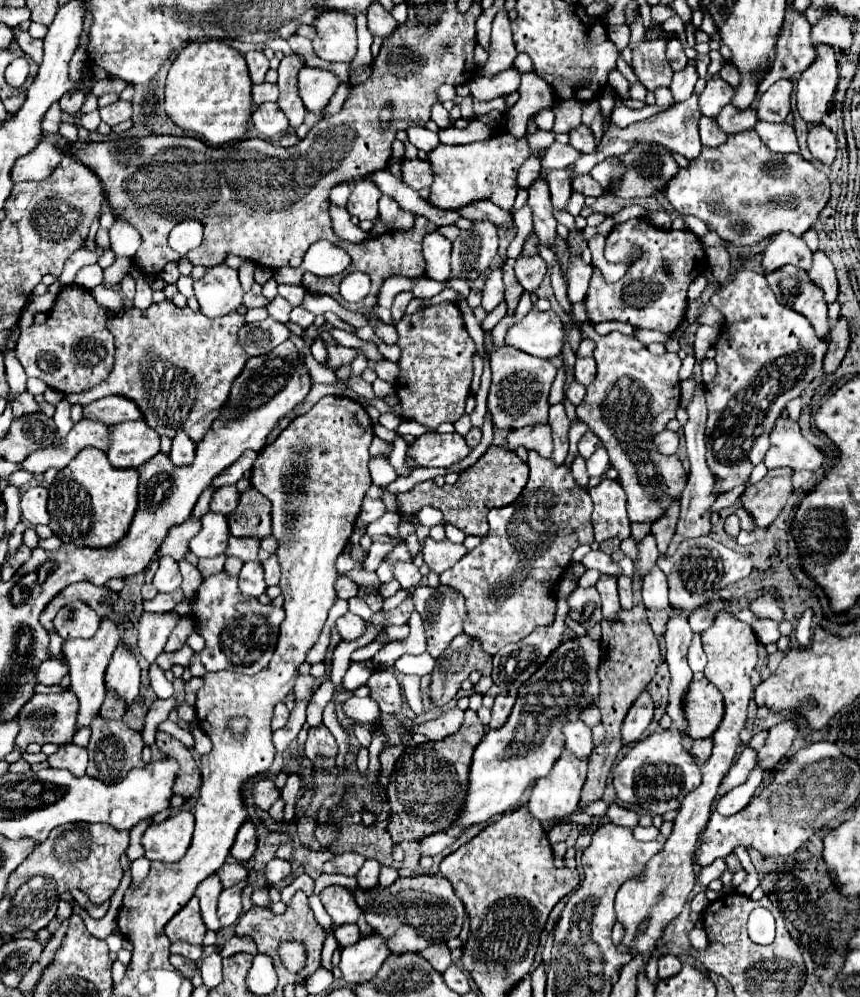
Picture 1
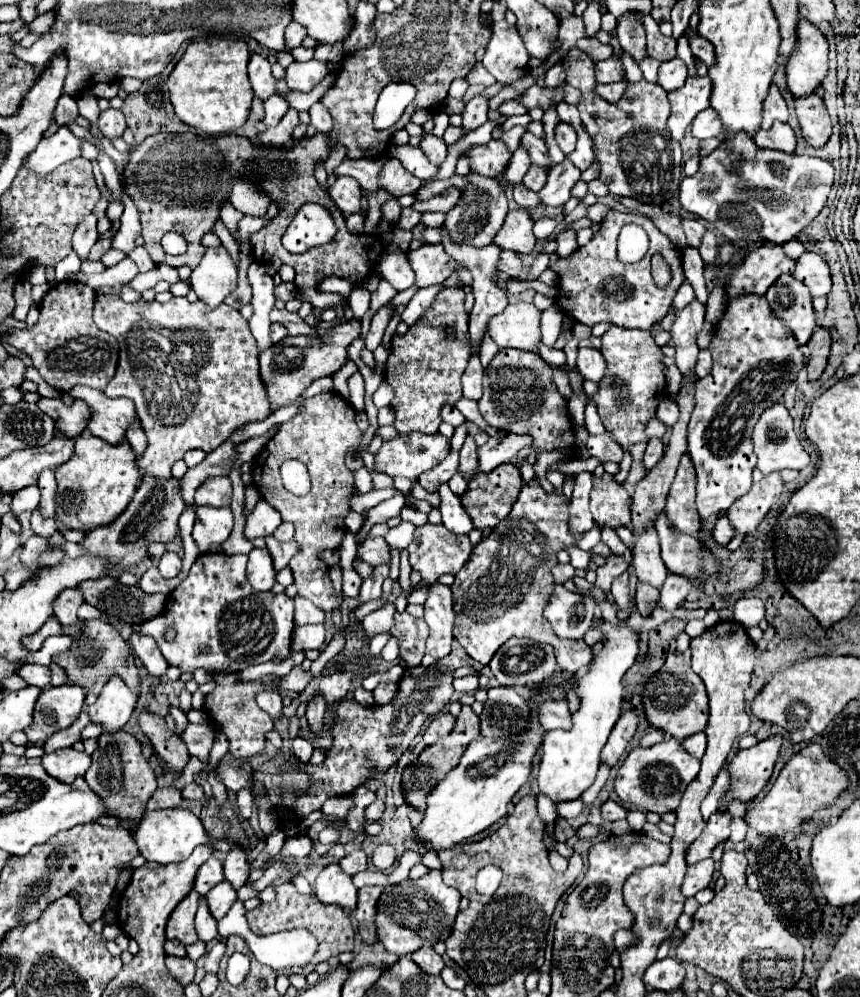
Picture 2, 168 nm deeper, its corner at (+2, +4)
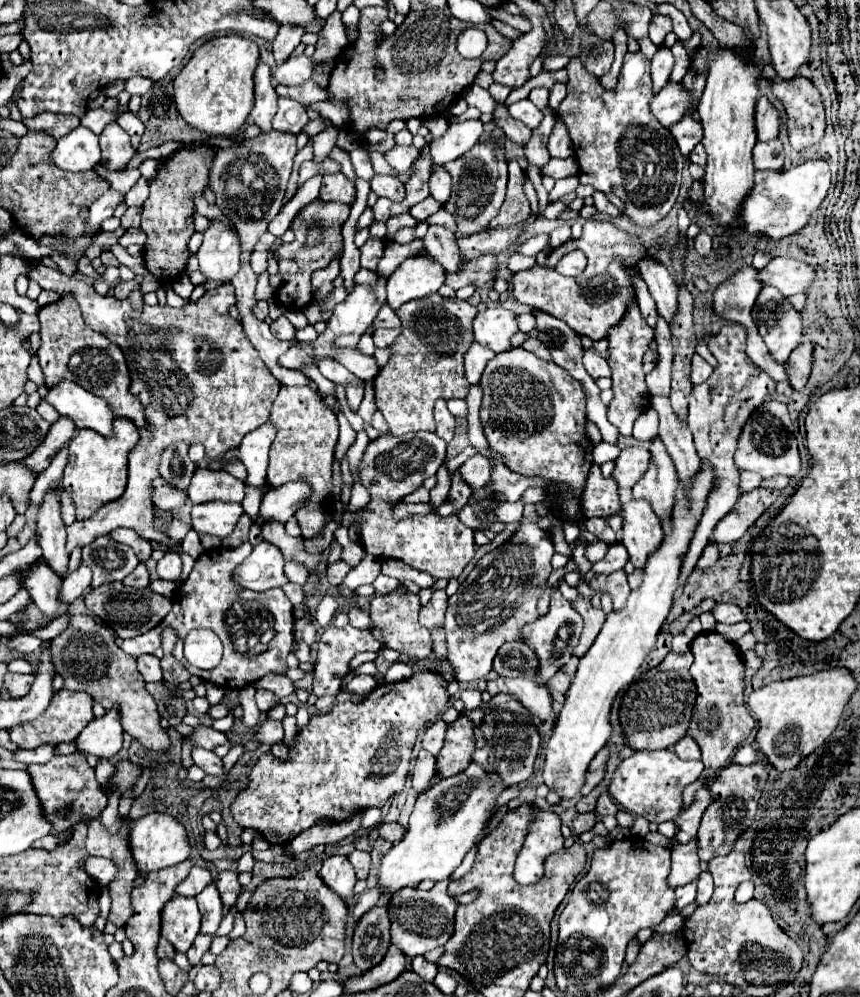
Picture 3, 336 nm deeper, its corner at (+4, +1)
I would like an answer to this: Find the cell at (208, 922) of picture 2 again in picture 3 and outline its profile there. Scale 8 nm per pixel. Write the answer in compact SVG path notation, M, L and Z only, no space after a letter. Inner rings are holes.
M198 934L198 938L194 940L192 948L186 952L186 956L188 956L188 960L190 960L192 966L200 964L200 958L208 952L210 942L212 942L212 936L208 936L208 934Z

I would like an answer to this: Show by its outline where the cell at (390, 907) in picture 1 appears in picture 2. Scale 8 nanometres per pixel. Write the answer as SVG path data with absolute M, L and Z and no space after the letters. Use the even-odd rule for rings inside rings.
M432 869L420 879L406 879L402 883L390 885L390 895L384 891L376 905L376 931L378 939L386 947L386 951L396 953L398 957L408 955L420 947L434 947L438 941L446 941L460 905L460 891L444 885L440 871Z

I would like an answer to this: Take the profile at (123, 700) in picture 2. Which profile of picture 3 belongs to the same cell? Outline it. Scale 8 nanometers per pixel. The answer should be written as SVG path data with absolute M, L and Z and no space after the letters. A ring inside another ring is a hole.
M108 710L106 716L96 718L76 738L76 752L96 758L112 758L122 748L122 724L118 722L118 710Z

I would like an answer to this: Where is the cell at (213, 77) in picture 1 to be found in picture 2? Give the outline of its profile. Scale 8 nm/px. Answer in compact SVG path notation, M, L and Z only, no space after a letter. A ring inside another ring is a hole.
M212 37L192 41L168 77L170 101L178 119L212 137L228 135L240 129L248 119L250 103L254 97L246 73L248 59L250 49L244 39Z

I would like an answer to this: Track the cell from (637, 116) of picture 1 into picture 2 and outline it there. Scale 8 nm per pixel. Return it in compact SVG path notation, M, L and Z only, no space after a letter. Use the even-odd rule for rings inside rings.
M688 77L684 87L668 93L670 101L670 117L668 117L668 131L672 139L682 141L688 125L692 119L710 105L712 97L712 79L706 77Z

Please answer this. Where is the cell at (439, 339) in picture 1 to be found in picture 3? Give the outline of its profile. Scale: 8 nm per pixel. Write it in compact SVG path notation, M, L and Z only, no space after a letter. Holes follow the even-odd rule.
M428 294L426 298L410 300L402 306L402 310L396 310L400 322L402 322L402 334L390 344L390 360L388 364L378 372L374 382L374 402L376 408L384 414L386 422L390 424L390 432L394 436L402 436L406 432L418 432L428 430L434 432L434 416L432 408L438 398L465 399L470 390L470 384L464 376L464 354L470 348L470 342L474 342L472 336L472 320L478 314L474 306L470 306L466 300L458 298L442 298L440 294Z

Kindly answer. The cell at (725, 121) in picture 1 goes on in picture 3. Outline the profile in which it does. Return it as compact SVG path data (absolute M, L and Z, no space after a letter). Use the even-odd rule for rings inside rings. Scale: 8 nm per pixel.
M686 114L682 122L670 126L670 134L674 136L682 156L686 158L692 152L692 148L702 140L702 126L698 126L698 120L692 114Z

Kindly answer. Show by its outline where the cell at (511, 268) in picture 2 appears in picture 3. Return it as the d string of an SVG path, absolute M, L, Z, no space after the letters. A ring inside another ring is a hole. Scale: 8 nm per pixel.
M482 256L482 258L470 260L470 262L462 262L460 270L454 274L448 272L444 284L452 286L454 290L468 286L468 284L474 284L476 288L480 288L488 280L494 280L494 278L496 278L496 258Z

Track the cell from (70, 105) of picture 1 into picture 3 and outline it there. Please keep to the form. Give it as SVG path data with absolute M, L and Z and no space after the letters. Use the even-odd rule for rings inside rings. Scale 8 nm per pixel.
M42 112L34 118L24 118L22 122L28 130L50 134L56 140L70 134L72 130L76 130L80 126L80 120L70 114L66 116L66 114L50 114L50 112Z

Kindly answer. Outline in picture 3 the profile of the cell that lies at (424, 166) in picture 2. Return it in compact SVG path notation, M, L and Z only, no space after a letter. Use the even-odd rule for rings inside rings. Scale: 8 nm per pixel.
M396 146L390 152L386 152L384 158L394 170L406 172L410 168L410 164L418 158L418 150L414 146Z

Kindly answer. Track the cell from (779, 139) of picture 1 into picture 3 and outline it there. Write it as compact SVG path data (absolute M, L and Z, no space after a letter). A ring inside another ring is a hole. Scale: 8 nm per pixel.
M778 138L770 142L758 142L754 146L754 168L756 170L780 170L782 164L784 164L784 150Z

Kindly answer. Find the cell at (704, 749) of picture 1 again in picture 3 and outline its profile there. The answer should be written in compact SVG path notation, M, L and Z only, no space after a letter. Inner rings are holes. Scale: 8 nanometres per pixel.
M682 736L682 738L672 746L672 750L674 750L676 756L682 758L682 760L698 760L698 758L700 758L698 744L696 744L690 736Z

